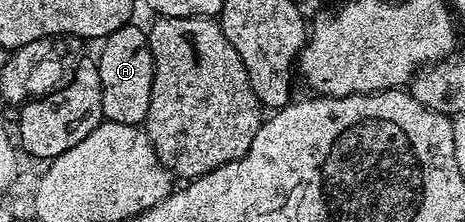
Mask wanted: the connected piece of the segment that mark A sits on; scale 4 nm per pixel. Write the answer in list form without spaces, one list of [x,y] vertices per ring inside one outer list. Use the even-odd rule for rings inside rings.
[[[136,23],[124,24],[100,45],[101,56],[96,57],[99,82],[103,94],[103,117],[108,122],[144,125],[145,115],[151,106],[153,85],[153,55],[149,49],[146,29],[136,28]]]

